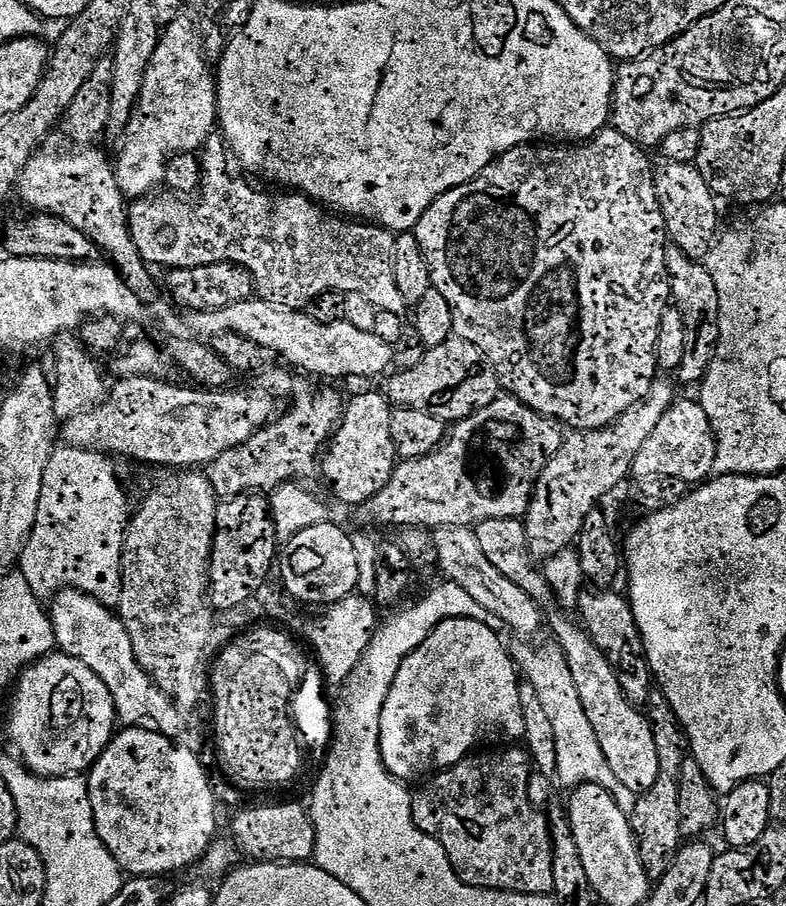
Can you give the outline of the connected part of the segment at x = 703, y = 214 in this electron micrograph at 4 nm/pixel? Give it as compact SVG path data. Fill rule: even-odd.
M665 161L655 169L654 178L655 192L662 208L669 241L675 247L682 249L691 260L703 261L705 255L711 250L713 239L718 230L718 227L716 228L716 216L712 202L714 200L714 193L706 186L701 172L691 163L684 164Z

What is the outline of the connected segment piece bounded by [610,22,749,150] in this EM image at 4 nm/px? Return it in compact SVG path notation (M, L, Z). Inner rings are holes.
M708 22L695 24L676 40L616 68L610 124L627 143L652 150L675 131L699 129L720 116L740 114L740 104L748 100L749 89L732 88L732 76L728 76L720 52L708 44L708 29Z

